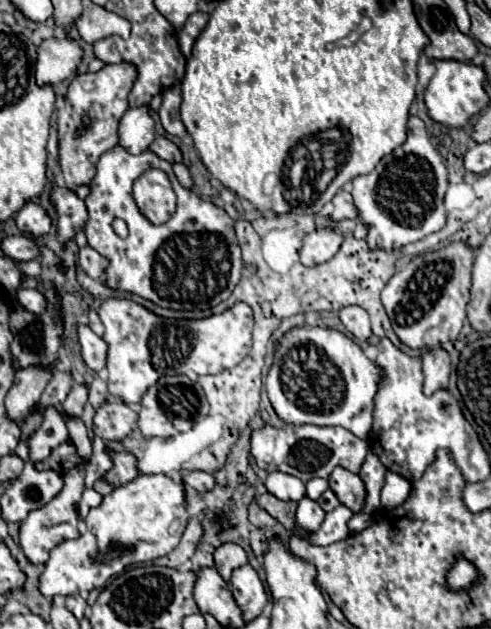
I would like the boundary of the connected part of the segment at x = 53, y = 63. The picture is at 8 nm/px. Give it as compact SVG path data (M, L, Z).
M53 36L39 44L35 66L37 84L57 84L69 78L81 64L83 50L71 36Z

